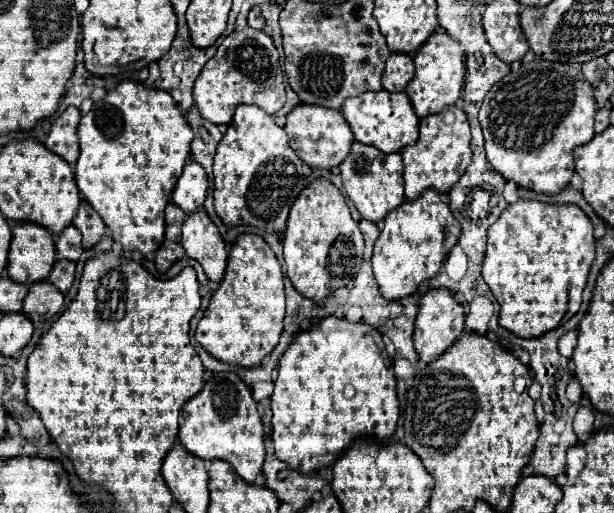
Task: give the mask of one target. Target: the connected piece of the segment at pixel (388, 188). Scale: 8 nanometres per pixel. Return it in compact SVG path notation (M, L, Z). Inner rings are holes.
M354 143L350 155L340 165L340 177L350 201L356 205L360 215L366 217L368 221L374 221L374 223L382 221L390 211L394 211L406 201L400 153L382 155L382 151L378 151L376 147Z

